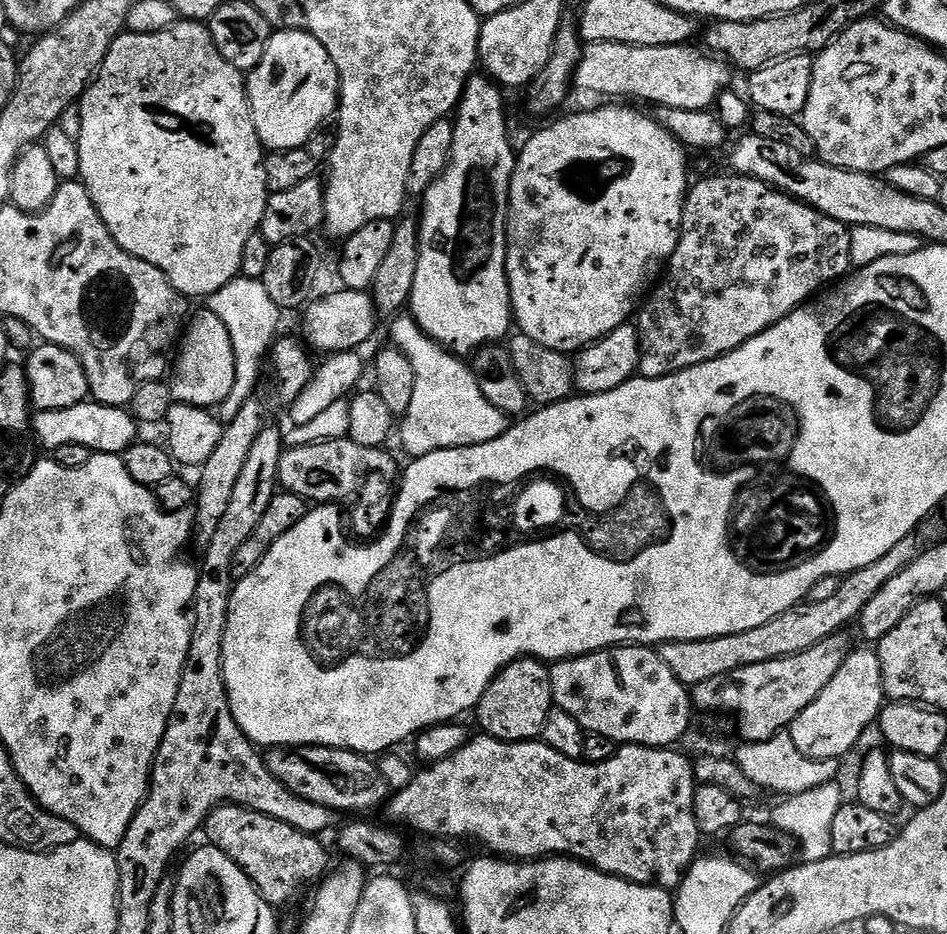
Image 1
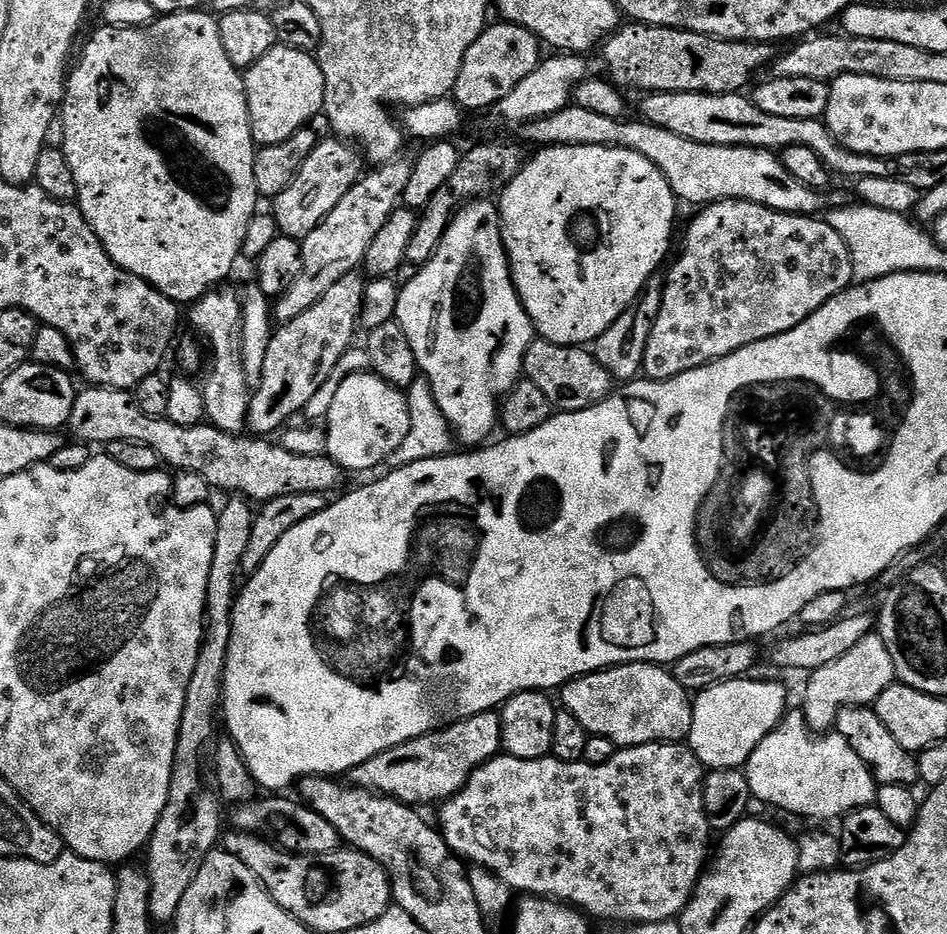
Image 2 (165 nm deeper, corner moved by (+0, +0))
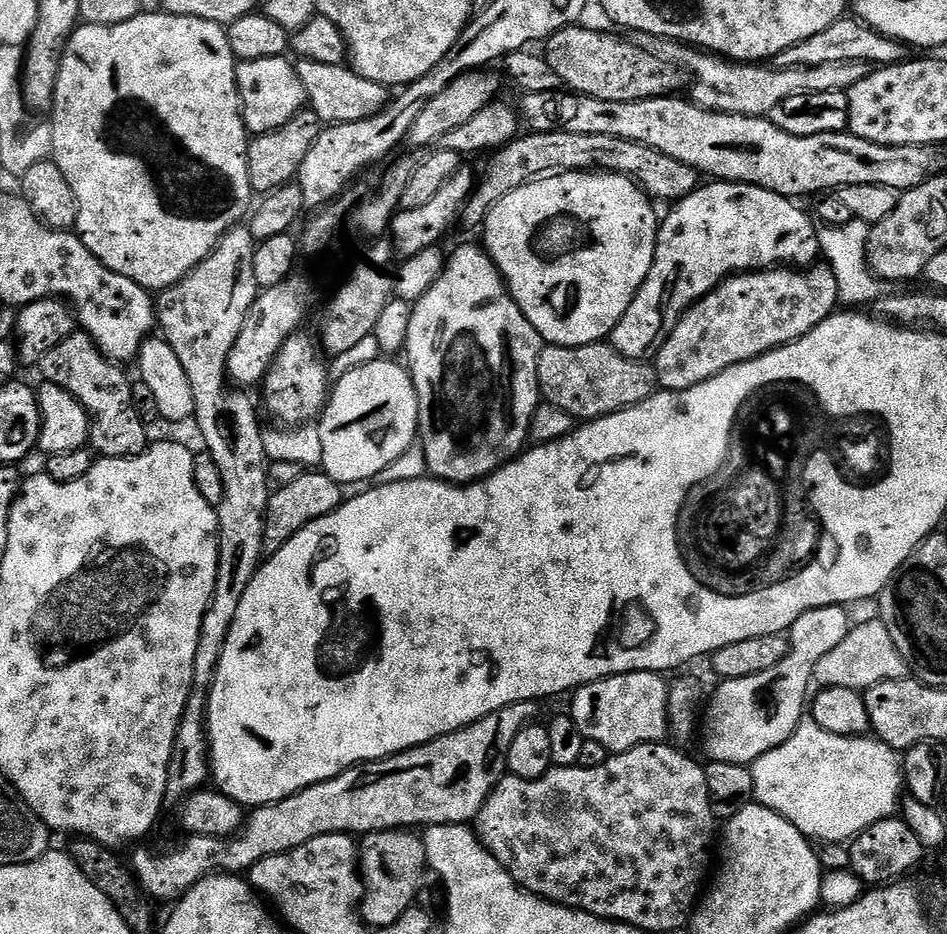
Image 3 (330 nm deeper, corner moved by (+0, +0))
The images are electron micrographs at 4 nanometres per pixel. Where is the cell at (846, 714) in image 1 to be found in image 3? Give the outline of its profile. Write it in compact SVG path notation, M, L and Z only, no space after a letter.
M872 618L865 624L849 627L846 638L830 650L816 663L814 677L817 685L826 688L855 688L866 690L878 682L902 680L909 675L908 663L898 654L898 646L894 646L894 638L890 638L890 630L878 618Z

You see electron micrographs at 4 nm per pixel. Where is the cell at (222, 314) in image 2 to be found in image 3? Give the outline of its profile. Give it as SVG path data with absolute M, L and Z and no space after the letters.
M237 226L230 229L216 248L202 261L189 276L182 278L173 288L163 289L155 297L156 323L163 339L178 354L178 362L182 362L182 370L186 370L186 378L190 378L190 386L194 390L194 424L200 427L200 436L204 439L203 447L218 462L218 471L222 473L224 500L218 505L216 517L220 527L220 553L218 554L218 578L214 586L214 594L206 614L202 618L202 630L198 638L198 654L194 654L194 687L186 702L186 710L180 719L176 731L176 741L172 751L172 761L168 767L169 801L183 801L191 792L199 792L209 783L210 765L208 763L208 694L212 687L212 679L218 666L218 658L222 658L222 650L226 646L226 638L230 634L230 626L234 626L234 618L238 614L238 606L242 602L242 594L246 594L246 586L254 578L256 569L262 563L262 534L264 533L264 515L268 509L270 495L270 468L263 452L262 425L256 421L258 404L247 396L247 391L224 388L228 371L228 355L240 333L242 322L256 301L258 289L254 278L254 254L257 241L253 240L247 226Z

